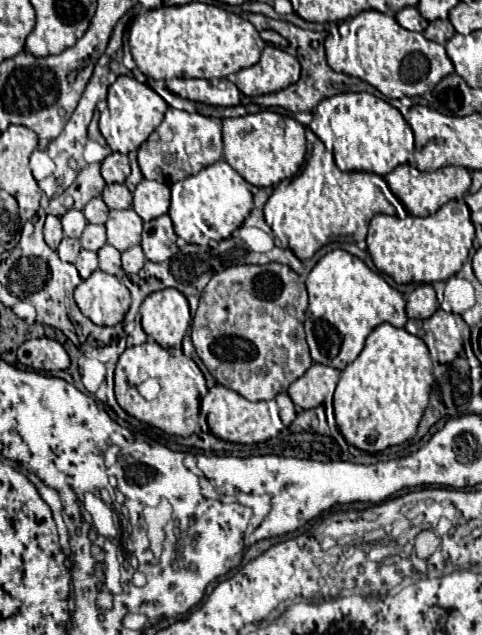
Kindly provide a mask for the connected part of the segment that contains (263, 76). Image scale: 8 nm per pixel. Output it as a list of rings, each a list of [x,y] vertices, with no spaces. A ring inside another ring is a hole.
[[[266,46],[258,64],[244,68],[236,74],[236,86],[246,96],[262,96],[278,92],[298,82],[298,78],[300,62],[280,48]]]

